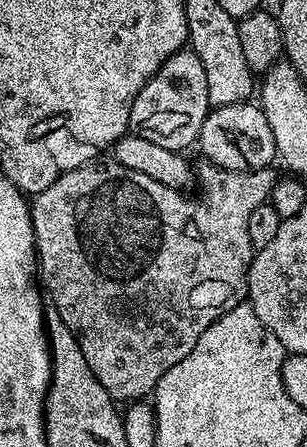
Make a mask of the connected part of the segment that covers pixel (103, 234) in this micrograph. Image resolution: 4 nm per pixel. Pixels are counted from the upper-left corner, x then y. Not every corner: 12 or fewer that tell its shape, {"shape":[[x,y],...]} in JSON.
{"shape":[[114,160],[31,199],[90,372],[144,400],[245,305],[272,166],[204,202]]}

